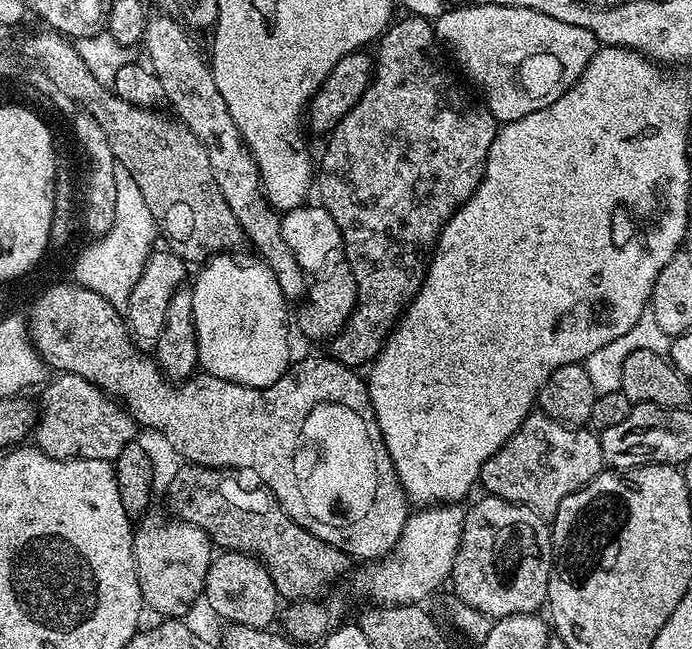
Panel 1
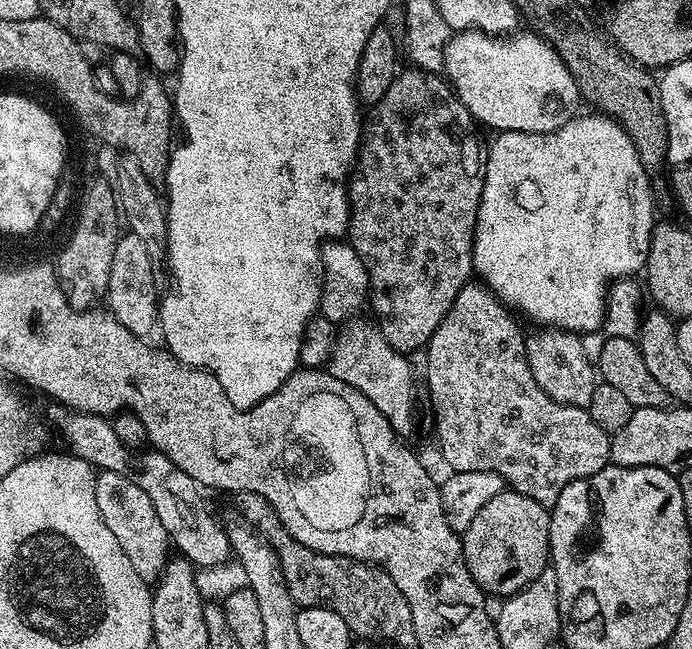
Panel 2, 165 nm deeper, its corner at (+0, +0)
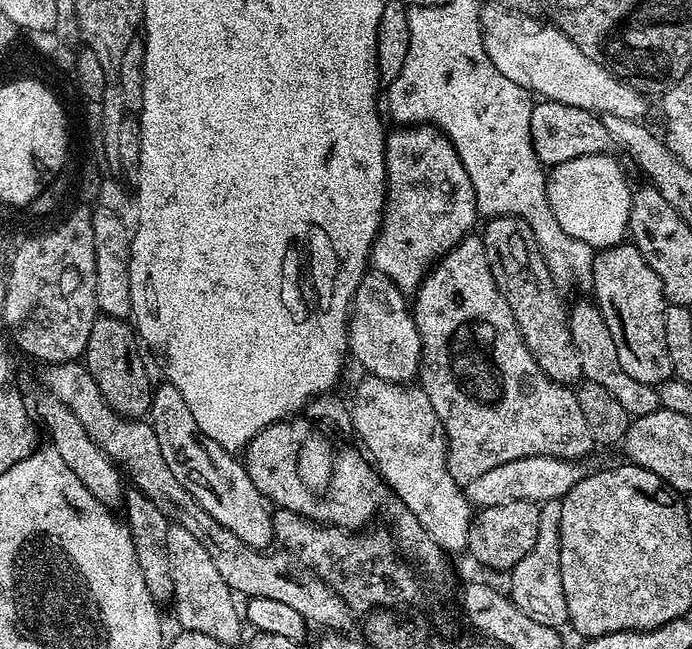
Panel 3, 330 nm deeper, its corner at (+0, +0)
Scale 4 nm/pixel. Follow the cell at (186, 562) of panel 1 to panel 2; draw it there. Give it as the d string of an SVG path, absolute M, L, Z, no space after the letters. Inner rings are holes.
M101 471L96 477L94 498L98 498L98 514L102 514L102 522L106 522L110 534L118 538L118 546L122 546L122 554L130 558L130 566L134 566L138 578L145 582L160 579L160 571L170 555L170 541L162 522L158 522L158 514L154 514L154 506L150 506L150 498L134 486L122 474Z

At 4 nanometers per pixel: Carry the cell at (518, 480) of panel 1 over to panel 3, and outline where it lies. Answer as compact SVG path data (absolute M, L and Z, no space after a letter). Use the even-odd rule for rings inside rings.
M465 238L461 240L458 246L454 246L441 260L436 261L432 266L431 272L424 277L423 282L414 293L414 315L416 318L416 325L420 328L420 341L422 342L422 359L420 362L420 370L418 373L419 387L423 388L425 394L430 398L430 402L434 406L434 410L438 414L438 418L442 422L444 427L444 433L448 436L448 469L450 474L454 477L457 484L465 486L470 483L474 478L481 478L482 474L486 473L486 470L494 470L494 466L502 466L502 462L514 462L518 458L534 458L535 456L553 456L554 458L562 458L563 460L574 460L577 462L583 461L583 456L588 456L594 449L594 441L590 434L590 426L586 426L586 418L582 415L582 406L578 406L578 398L575 391L567 384L559 384L549 378L544 371L538 366L538 362L534 362L534 358L530 354L530 350L526 346L526 342L522 338L522 334L518 330L518 322L514 322L514 314L510 314L510 306L506 306L506 298L502 298L502 294L498 290L498 286L494 282L494 274L490 274L490 266L488 265L488 259L484 253L484 241L483 239Z

